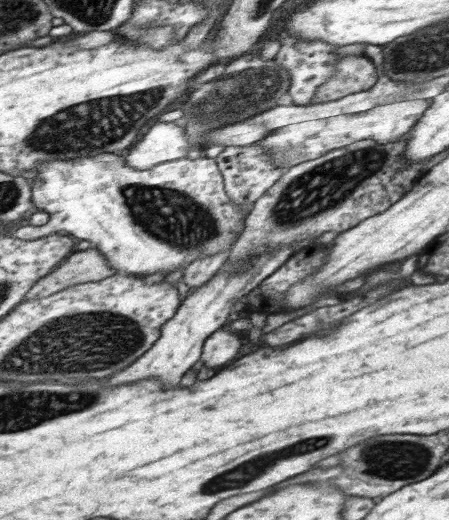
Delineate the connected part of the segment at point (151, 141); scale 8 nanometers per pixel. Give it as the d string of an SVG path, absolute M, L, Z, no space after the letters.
M156 122L123 156L127 166L147 170L161 162L185 157L191 147L181 122Z

